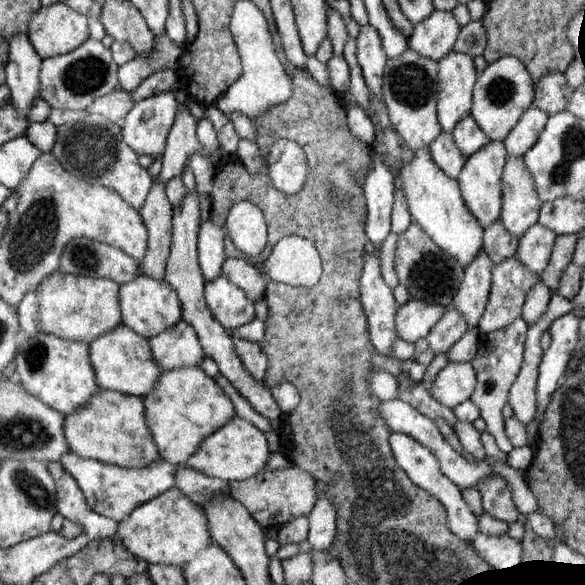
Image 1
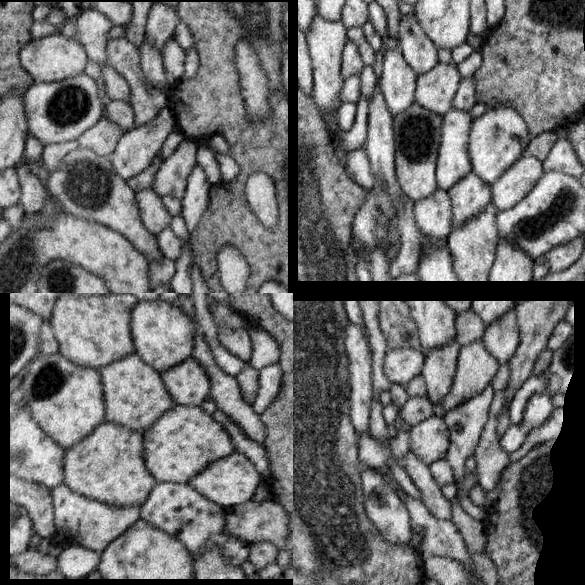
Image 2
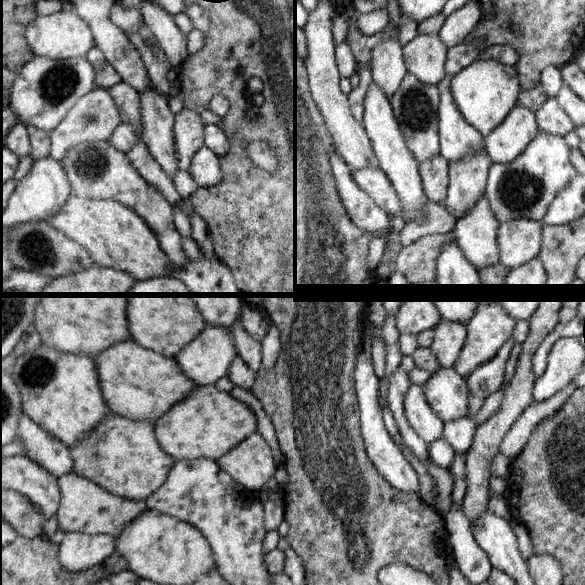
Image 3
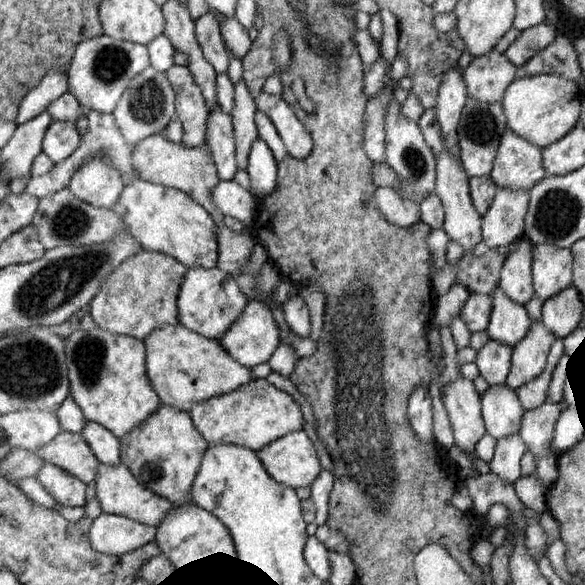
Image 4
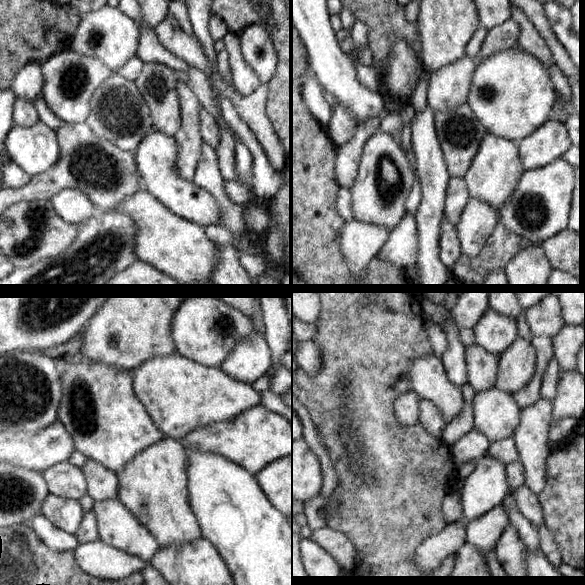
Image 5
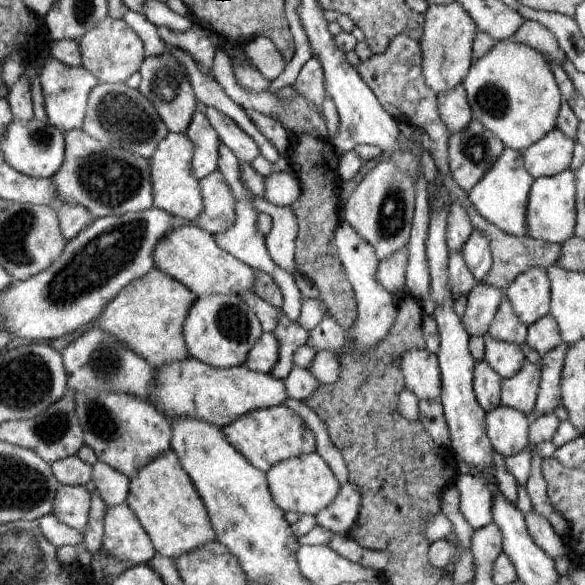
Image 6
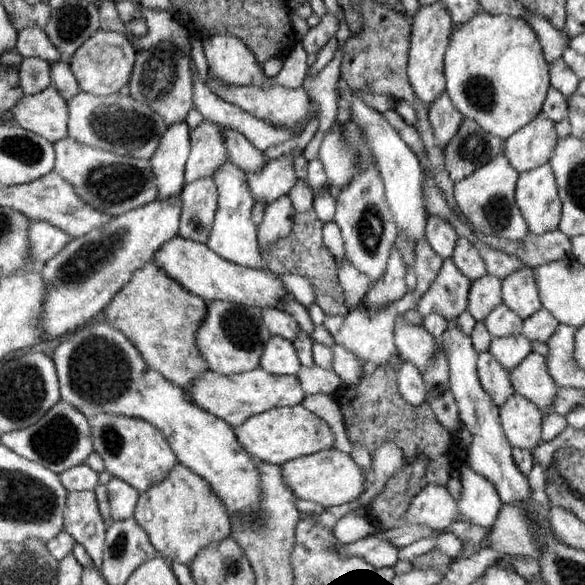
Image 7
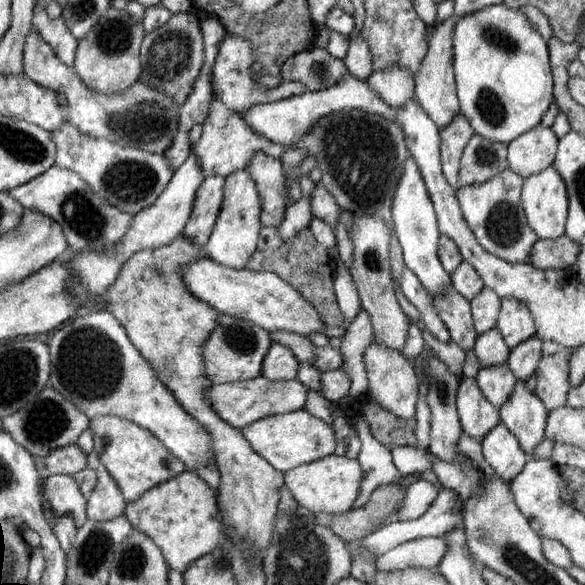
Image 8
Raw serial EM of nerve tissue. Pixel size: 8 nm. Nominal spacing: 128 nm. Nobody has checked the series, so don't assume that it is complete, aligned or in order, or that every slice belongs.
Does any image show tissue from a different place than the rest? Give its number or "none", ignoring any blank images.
none

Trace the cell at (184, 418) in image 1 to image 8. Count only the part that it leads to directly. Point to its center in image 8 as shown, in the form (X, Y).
(292, 440)

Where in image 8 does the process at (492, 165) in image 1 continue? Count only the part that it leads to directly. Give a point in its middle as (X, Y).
(490, 348)

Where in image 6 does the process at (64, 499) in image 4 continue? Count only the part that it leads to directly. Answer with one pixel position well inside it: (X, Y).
(72, 507)

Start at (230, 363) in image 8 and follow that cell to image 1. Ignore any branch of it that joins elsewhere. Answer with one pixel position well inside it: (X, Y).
(148, 307)

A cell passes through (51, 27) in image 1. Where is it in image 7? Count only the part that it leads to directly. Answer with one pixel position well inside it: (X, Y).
(104, 64)

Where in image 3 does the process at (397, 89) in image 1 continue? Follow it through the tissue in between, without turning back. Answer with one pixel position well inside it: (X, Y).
(415, 106)

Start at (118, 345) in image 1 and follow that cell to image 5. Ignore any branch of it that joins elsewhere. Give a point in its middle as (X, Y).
(181, 395)

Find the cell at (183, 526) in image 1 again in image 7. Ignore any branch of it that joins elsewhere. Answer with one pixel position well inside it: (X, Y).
(225, 581)

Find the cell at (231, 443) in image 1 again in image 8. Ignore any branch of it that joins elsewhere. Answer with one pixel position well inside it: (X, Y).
(331, 485)

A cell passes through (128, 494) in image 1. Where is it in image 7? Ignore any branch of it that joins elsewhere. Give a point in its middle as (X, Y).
(126, 547)

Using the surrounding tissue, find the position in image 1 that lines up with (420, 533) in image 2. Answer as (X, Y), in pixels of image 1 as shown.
(458, 472)

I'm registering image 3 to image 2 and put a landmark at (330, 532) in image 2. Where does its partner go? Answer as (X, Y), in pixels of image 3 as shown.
(337, 495)

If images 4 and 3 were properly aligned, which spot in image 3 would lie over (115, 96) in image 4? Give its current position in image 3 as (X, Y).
(56, 114)

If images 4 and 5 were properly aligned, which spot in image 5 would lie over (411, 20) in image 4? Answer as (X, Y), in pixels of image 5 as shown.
(377, 23)

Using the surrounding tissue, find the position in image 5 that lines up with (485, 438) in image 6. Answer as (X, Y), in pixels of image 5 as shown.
(484, 429)

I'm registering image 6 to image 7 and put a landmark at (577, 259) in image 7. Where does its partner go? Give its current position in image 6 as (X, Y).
(584, 272)

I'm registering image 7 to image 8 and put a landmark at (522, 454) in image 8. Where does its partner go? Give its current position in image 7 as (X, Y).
(539, 434)

